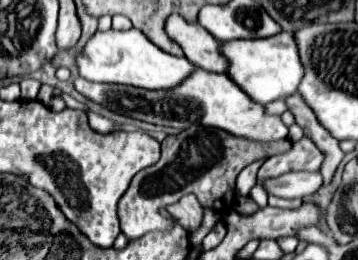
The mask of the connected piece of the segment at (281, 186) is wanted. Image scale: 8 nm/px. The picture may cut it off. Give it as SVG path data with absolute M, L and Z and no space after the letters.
M286 172L266 180L266 188L280 198L306 198L320 188L320 172Z

